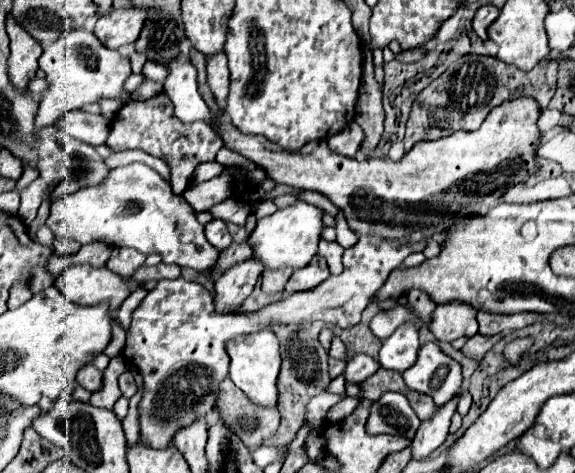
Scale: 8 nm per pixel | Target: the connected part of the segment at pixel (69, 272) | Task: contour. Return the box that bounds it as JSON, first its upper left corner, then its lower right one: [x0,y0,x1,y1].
[54,266,130,312]

